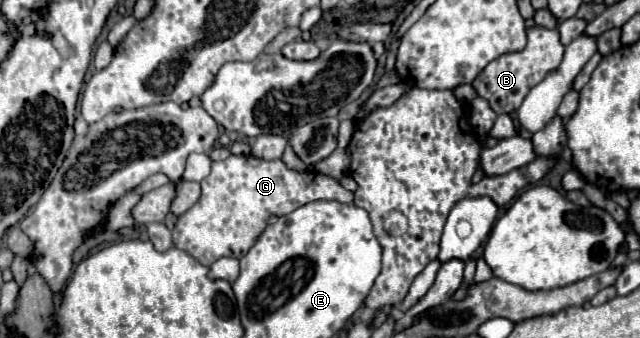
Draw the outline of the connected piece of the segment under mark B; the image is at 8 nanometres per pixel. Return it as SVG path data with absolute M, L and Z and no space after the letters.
M531 27L527 29L527 47L519 53L507 53L501 55L499 59L491 61L483 73L475 79L473 89L479 93L479 97L487 99L491 109L501 115L501 113L513 113L519 109L523 99L527 97L527 91L535 87L535 83L541 83L547 73L555 71L561 63L565 47L559 41L559 31L557 29L545 29L545 27Z

